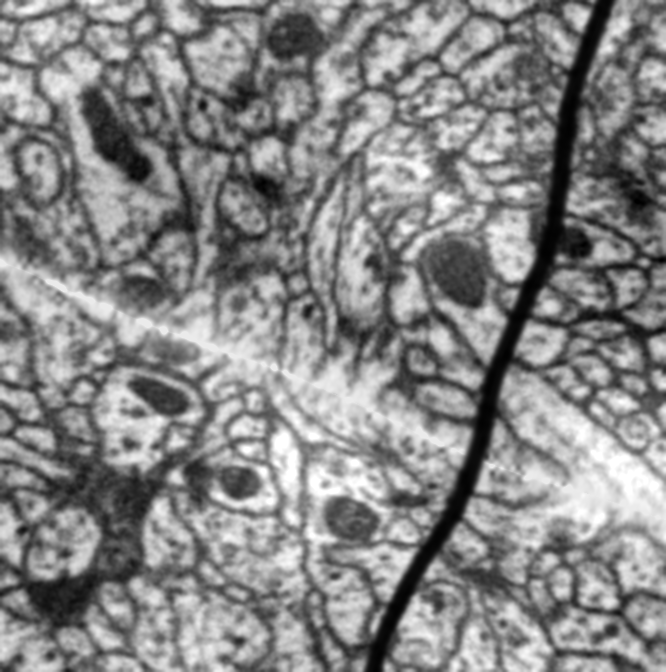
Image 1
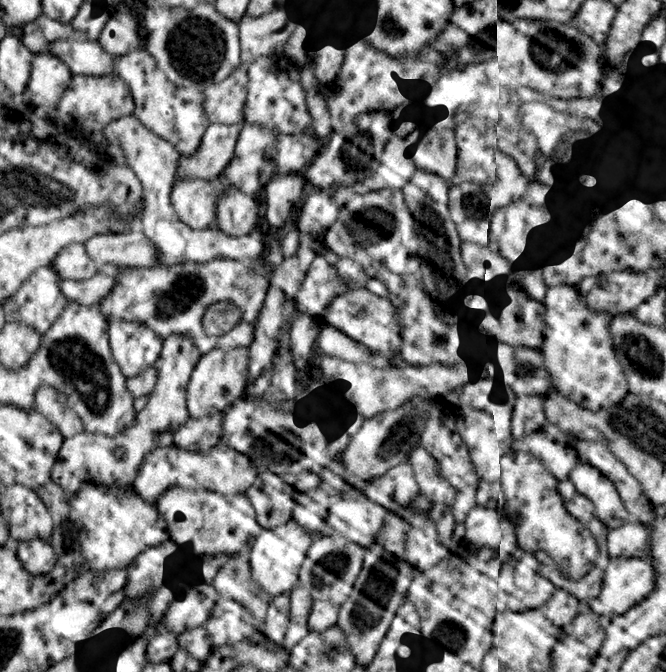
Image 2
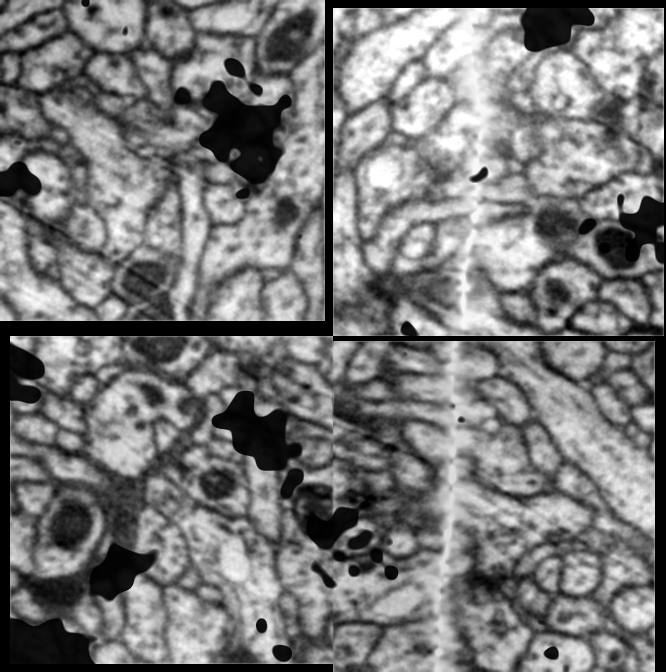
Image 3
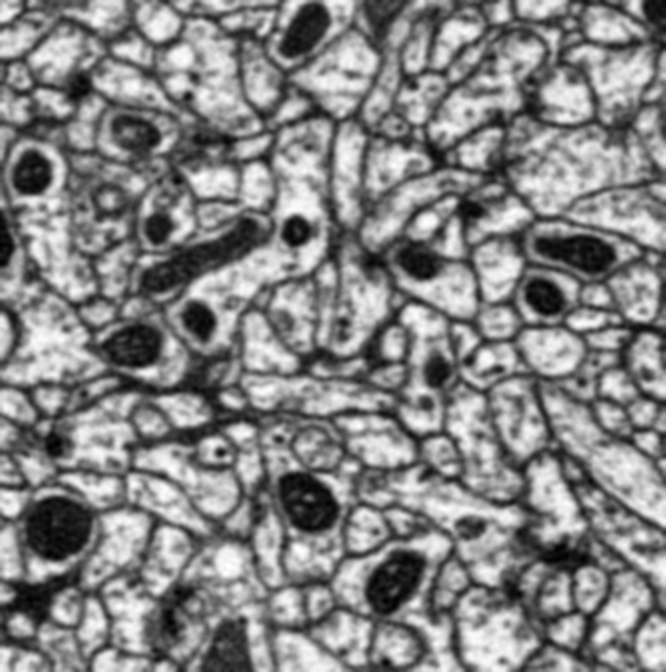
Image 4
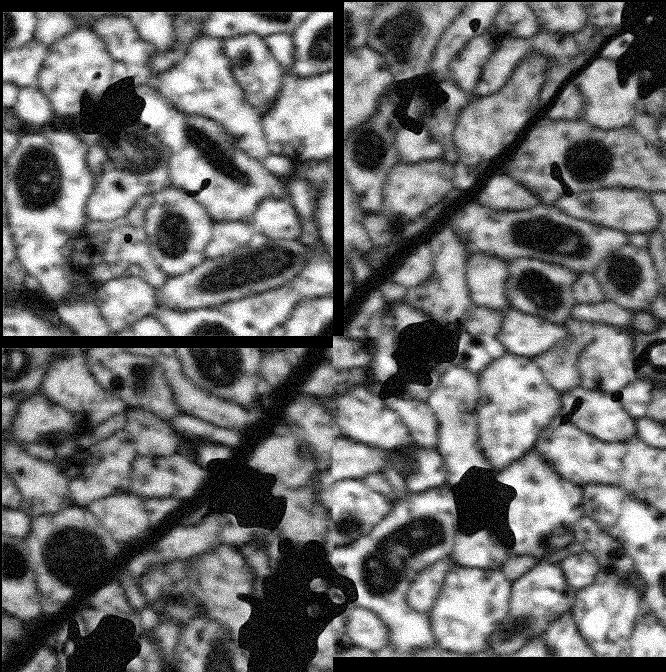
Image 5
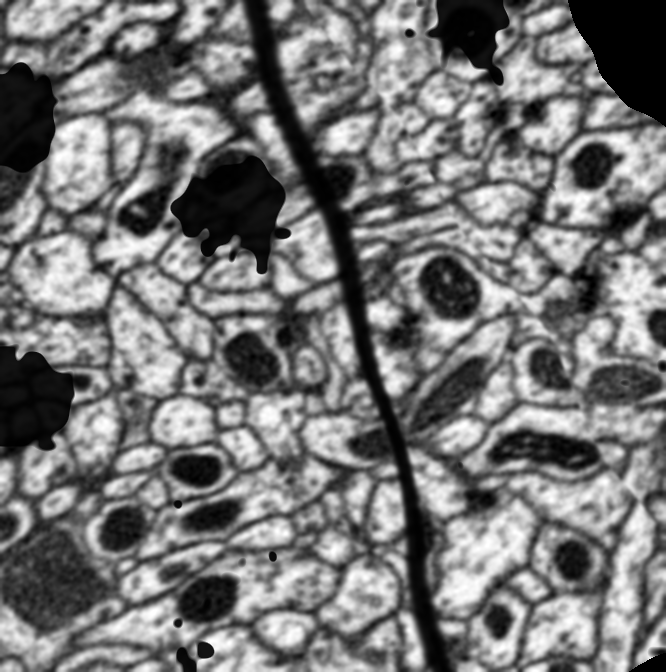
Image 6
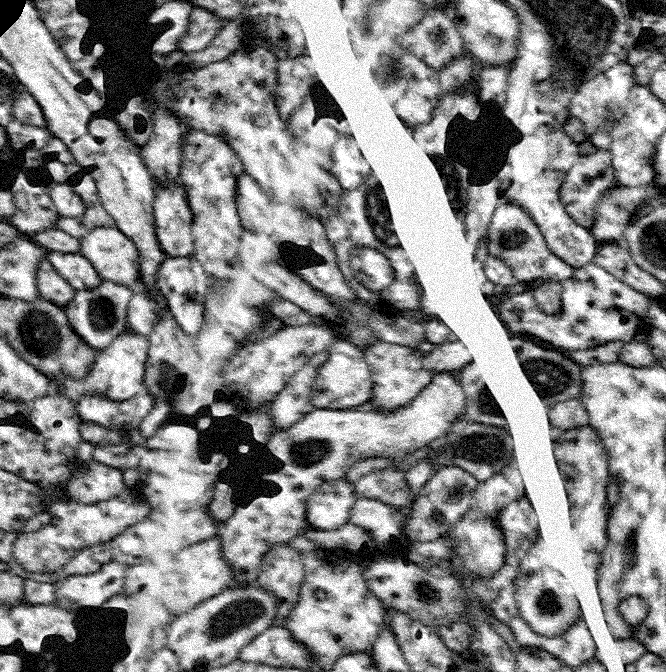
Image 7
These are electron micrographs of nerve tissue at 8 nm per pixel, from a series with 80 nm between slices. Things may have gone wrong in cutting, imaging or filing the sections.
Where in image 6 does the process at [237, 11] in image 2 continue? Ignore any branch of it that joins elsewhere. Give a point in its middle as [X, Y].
[555, 15]

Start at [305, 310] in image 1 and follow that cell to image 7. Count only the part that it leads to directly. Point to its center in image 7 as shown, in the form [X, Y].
[342, 387]

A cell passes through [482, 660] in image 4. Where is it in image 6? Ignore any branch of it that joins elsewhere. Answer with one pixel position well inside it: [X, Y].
[77, 175]

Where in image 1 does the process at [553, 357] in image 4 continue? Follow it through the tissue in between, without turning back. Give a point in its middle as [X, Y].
[531, 341]

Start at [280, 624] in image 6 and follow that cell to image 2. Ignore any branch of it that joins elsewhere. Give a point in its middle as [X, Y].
[521, 584]

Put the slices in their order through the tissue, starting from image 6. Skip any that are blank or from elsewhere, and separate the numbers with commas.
6, 5, 2, 4, 7, 3, 1

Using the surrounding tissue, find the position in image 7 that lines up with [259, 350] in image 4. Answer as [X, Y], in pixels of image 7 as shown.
[400, 362]

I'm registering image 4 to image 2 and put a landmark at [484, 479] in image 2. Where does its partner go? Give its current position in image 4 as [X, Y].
[427, 164]

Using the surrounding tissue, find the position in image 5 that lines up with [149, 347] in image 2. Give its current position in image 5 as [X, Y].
[350, 491]

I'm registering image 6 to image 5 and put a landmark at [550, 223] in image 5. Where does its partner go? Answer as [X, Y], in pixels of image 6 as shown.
[214, 530]

